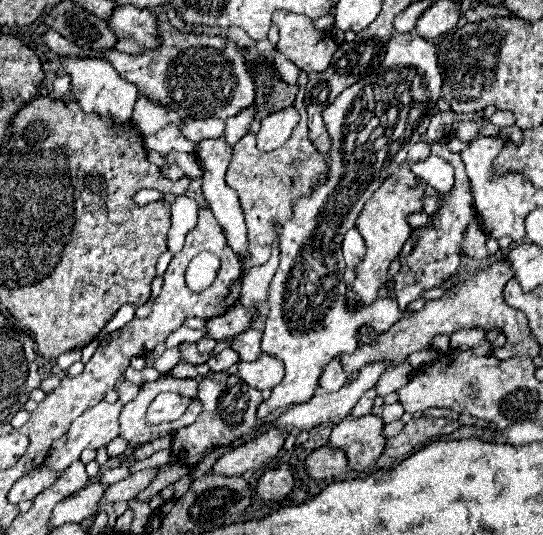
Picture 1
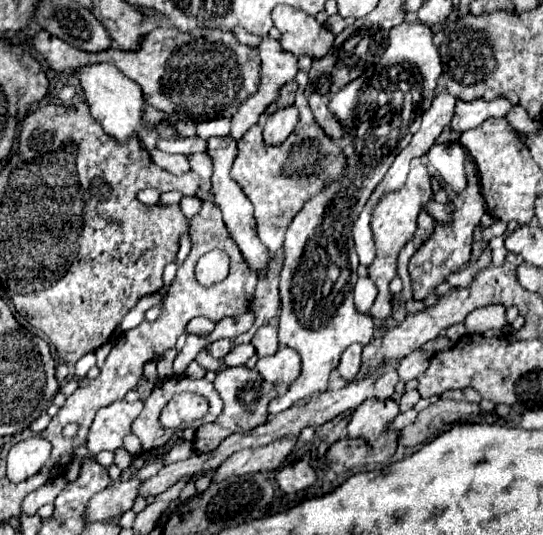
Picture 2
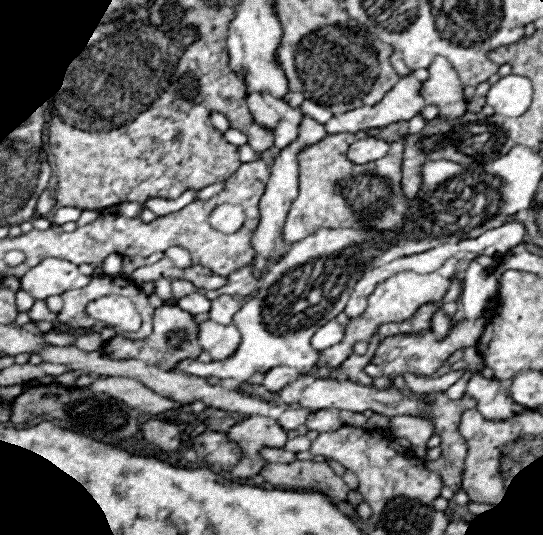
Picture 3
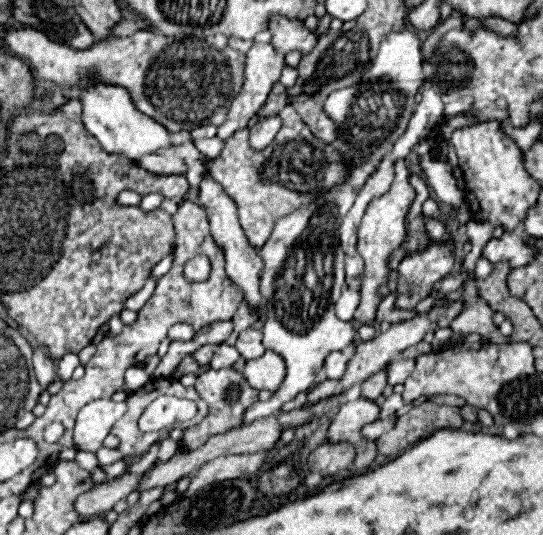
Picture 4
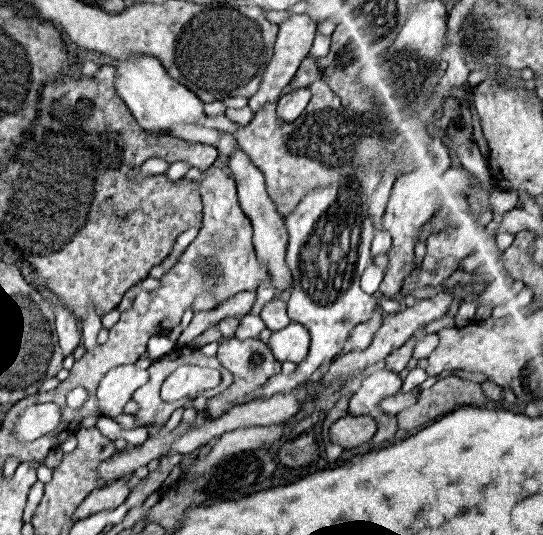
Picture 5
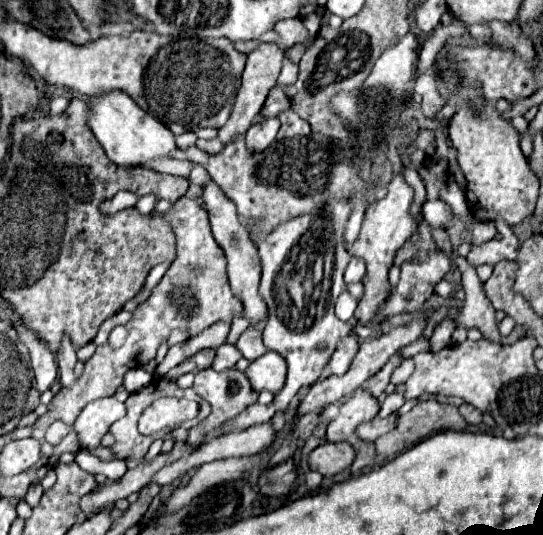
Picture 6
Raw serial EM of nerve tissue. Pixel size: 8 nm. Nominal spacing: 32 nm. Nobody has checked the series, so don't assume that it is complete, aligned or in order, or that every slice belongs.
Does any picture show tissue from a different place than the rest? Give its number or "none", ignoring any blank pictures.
none

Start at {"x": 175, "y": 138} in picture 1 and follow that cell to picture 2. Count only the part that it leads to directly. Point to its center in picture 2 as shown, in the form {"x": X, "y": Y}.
{"x": 181, "y": 146}

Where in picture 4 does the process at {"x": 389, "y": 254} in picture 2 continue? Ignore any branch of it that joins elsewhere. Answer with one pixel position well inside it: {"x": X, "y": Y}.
{"x": 384, "y": 228}

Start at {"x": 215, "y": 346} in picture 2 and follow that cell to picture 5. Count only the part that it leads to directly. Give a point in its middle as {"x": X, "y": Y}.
{"x": 228, "y": 328}

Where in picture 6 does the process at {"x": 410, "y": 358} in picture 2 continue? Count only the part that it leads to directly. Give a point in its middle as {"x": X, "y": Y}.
{"x": 402, "y": 374}

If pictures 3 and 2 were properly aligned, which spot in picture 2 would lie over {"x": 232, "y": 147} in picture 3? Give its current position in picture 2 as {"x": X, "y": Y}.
{"x": 172, "y": 208}

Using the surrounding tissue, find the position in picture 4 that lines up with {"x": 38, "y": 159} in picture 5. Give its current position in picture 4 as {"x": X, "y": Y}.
{"x": 9, "y": 195}

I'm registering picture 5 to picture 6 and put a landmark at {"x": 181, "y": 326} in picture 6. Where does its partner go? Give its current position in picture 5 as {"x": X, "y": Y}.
{"x": 206, "y": 295}

